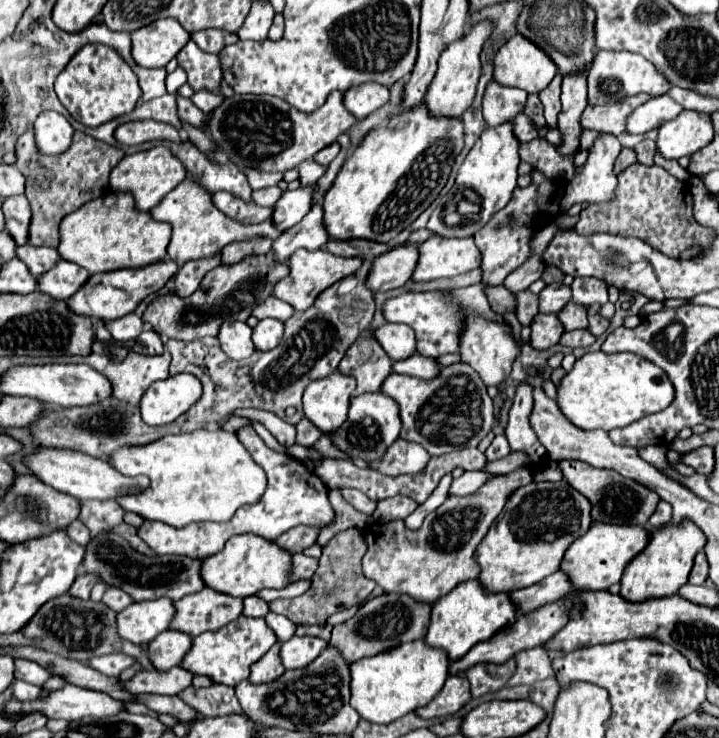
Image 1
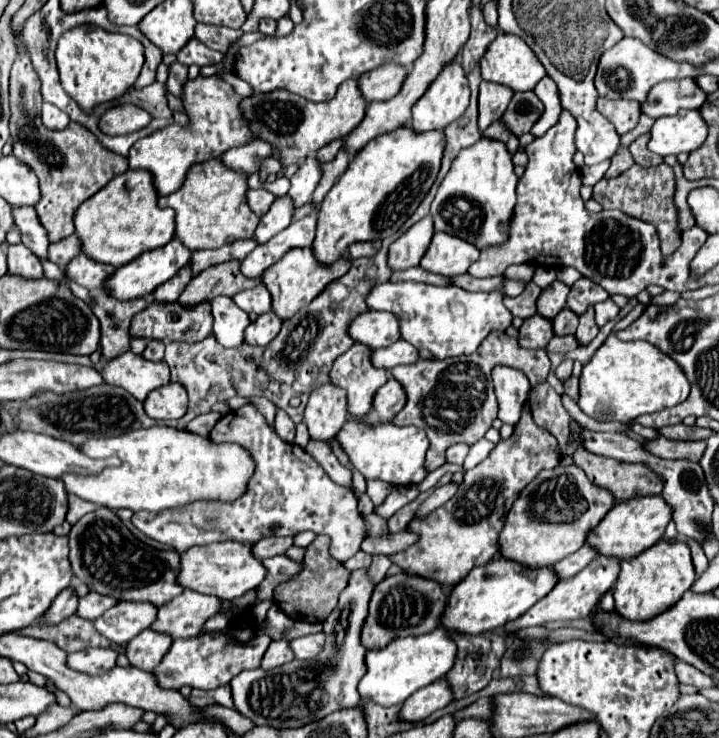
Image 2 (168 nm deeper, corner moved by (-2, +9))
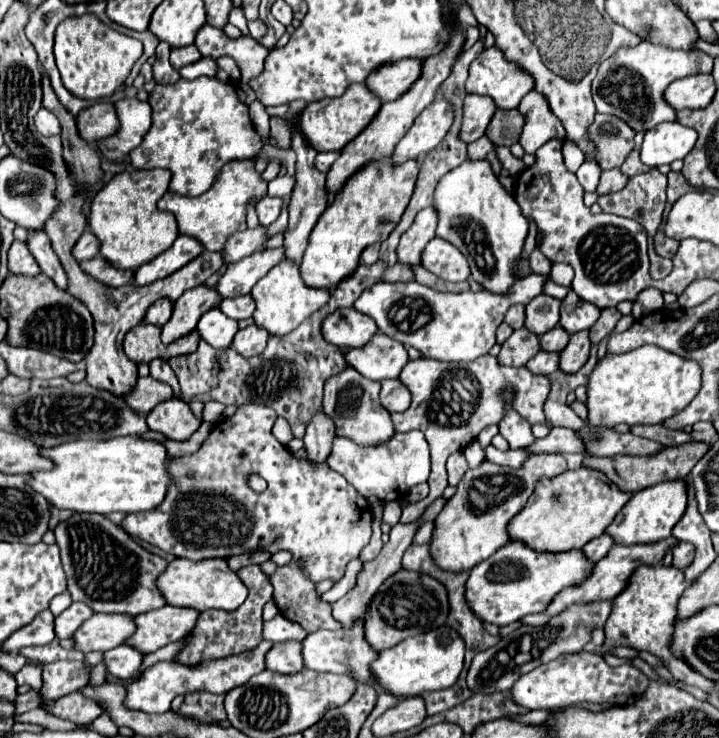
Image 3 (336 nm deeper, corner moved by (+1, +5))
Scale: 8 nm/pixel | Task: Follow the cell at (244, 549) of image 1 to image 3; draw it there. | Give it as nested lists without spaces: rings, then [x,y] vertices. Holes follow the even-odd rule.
[[[174,559],[172,563],[168,563],[168,569],[158,579],[158,589],[162,591],[168,605],[192,607],[198,611],[204,609],[234,611],[248,597],[246,585],[240,581],[236,571],[228,567],[226,559],[202,559],[202,561]]]

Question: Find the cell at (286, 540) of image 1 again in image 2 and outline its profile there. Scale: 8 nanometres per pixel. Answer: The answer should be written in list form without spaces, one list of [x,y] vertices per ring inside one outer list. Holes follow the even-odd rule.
[[[267,537],[259,543],[253,545],[253,557],[255,559],[267,559],[267,557],[275,557],[275,555],[283,555],[289,547],[293,545],[293,537]]]

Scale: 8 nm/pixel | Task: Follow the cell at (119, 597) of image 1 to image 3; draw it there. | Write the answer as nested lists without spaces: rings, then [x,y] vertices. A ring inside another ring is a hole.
[[[76,601],[72,603],[66,611],[62,611],[58,617],[56,617],[56,635],[60,639],[66,639],[66,637],[72,637],[72,633],[86,621],[92,617],[92,609],[88,609],[86,603],[82,601]]]

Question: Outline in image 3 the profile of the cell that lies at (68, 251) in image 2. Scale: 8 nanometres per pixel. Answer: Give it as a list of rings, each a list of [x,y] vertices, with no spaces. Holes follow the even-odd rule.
[[[86,229],[82,237],[76,241],[76,245],[72,247],[72,255],[76,261],[84,261],[84,259],[92,259],[96,253],[98,253],[98,241],[90,233],[90,229]]]

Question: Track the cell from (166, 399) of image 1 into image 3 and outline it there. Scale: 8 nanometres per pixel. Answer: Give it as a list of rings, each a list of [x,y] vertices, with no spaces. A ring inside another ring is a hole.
[[[172,397],[172,399],[166,399],[166,401],[158,403],[148,413],[146,423],[152,431],[160,431],[168,439],[184,441],[200,427],[202,421],[194,417],[194,413],[190,411],[186,401]]]

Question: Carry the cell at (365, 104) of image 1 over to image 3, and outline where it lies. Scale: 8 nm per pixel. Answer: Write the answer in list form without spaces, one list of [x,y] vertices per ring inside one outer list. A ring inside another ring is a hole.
[[[404,59],[392,65],[382,65],[380,69],[372,71],[366,79],[366,87],[372,89],[380,101],[394,101],[398,99],[408,87],[420,77],[420,59]]]

